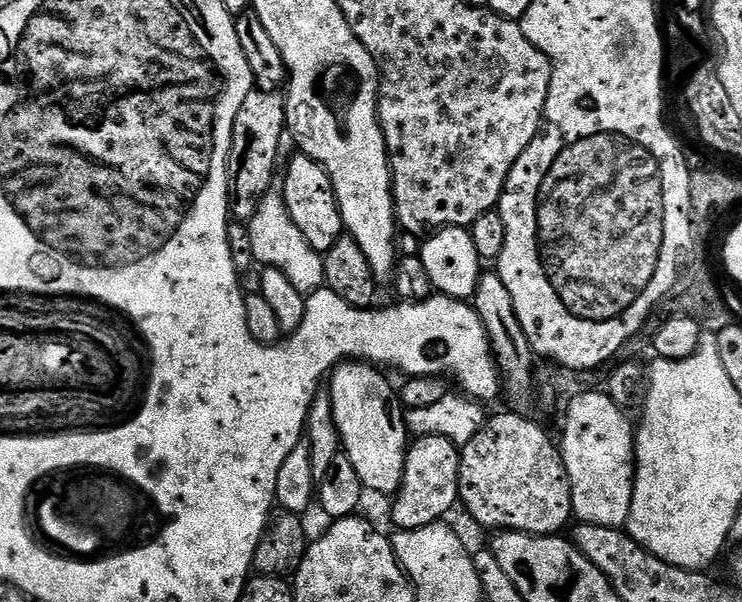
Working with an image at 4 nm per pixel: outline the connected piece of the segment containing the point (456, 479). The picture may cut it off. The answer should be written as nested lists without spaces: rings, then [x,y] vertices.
[[[442,436],[413,439],[408,445],[404,477],[394,494],[392,520],[400,530],[425,528],[443,521],[460,498],[460,448]]]

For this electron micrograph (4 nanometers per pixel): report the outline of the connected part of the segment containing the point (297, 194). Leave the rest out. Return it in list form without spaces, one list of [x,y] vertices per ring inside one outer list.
[[[303,154],[293,155],[292,158],[288,169],[285,172],[283,169],[282,172],[282,180],[284,176],[282,195],[286,202],[286,210],[290,218],[294,218],[294,226],[302,230],[302,238],[306,238],[308,245],[316,252],[326,253],[346,232],[338,198],[334,194],[334,186],[330,182],[328,172],[317,160]]]

